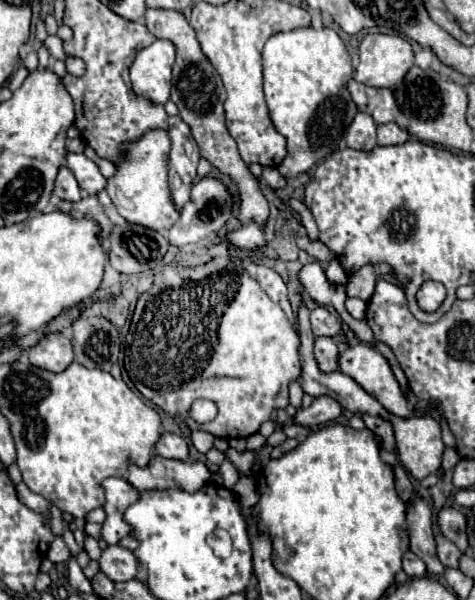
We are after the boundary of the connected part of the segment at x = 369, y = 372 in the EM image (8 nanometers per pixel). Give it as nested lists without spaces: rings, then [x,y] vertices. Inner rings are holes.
[[[358,343],[354,347],[348,347],[342,355],[340,355],[340,371],[350,375],[368,395],[372,395],[388,413],[396,415],[396,417],[412,417],[414,412],[408,407],[404,391],[400,389],[388,361],[368,343]]]

